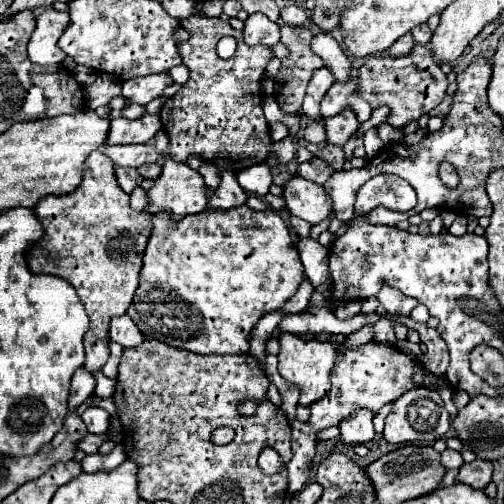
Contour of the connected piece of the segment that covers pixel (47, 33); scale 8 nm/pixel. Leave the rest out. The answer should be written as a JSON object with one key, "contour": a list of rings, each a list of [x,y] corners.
{"contour":[[[46,9],[36,19],[36,29],[28,43],[28,57],[38,65],[60,65],[66,53],[58,47],[58,39],[62,37],[68,25],[68,13]]]}

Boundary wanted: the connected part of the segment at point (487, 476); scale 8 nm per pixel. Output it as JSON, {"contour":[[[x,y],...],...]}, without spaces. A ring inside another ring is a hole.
{"contour":[[[474,459],[472,463],[464,463],[456,479],[474,489],[484,489],[492,481],[492,463],[486,459]]]}

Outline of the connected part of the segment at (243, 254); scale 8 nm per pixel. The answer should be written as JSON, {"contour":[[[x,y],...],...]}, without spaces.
{"contour":[[[246,205],[216,213],[198,213],[174,221],[170,213],[158,213],[152,221],[152,237],[144,251],[144,267],[128,317],[136,323],[146,339],[162,341],[170,347],[202,355],[248,353],[248,333],[256,321],[280,309],[304,279],[300,255],[292,245],[290,231],[282,217],[272,209],[252,211]]]}

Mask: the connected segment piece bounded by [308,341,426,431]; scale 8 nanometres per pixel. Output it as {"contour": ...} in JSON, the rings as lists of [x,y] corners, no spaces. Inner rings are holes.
{"contour":[[[366,343],[356,349],[346,349],[344,357],[336,359],[330,381],[332,389],[326,397],[310,405],[310,421],[308,425],[316,431],[322,431],[326,427],[338,425],[342,419],[346,419],[356,409],[368,409],[378,413],[386,403],[398,399],[402,393],[414,387],[424,385],[424,367],[414,361],[404,351],[396,349],[394,345],[382,345],[382,343]]]}

